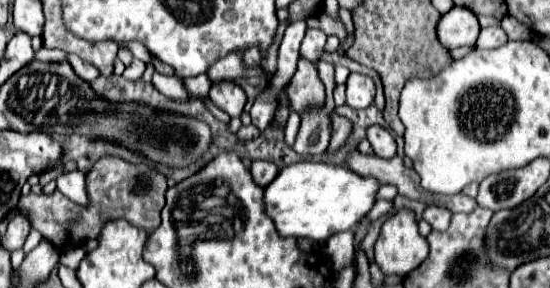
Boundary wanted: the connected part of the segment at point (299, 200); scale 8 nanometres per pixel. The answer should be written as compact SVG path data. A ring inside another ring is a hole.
M299 161L281 169L265 187L265 213L273 219L279 237L303 237L323 243L339 231L355 229L371 211L377 189L379 183L373 177L359 177L351 169Z

